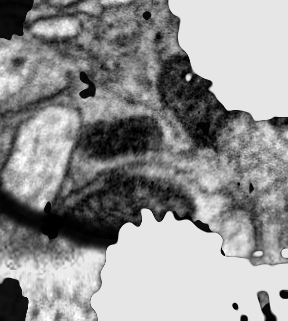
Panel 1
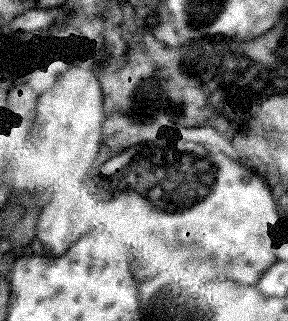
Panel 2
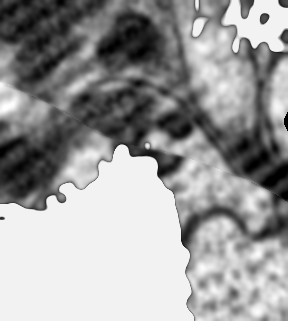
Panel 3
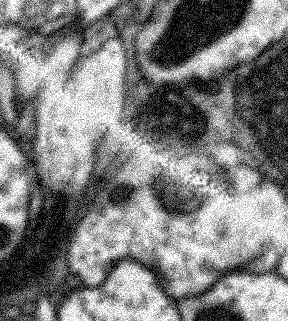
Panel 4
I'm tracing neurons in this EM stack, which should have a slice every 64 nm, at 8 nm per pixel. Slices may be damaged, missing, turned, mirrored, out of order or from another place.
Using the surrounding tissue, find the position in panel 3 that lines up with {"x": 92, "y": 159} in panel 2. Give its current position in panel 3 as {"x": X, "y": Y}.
{"x": 192, "y": 95}

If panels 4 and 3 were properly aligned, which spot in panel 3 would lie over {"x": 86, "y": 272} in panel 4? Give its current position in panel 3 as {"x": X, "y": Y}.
{"x": 261, "y": 221}

